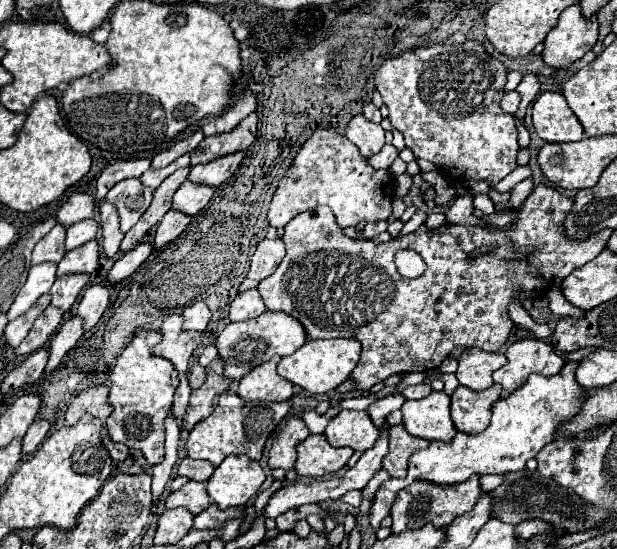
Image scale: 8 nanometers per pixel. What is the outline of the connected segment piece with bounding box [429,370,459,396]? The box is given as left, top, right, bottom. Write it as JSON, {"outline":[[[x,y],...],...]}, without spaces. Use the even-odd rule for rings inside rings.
{"outline":[[[433,370],[433,372],[429,372],[429,374],[433,374],[433,376],[439,376],[443,382],[445,382],[445,388],[443,388],[443,392],[445,394],[453,394],[455,392],[455,388],[459,386],[459,382],[457,382],[457,378],[453,376],[453,374],[441,374],[439,370]]]}

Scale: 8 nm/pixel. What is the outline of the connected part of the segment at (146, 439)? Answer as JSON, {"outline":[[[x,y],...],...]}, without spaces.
{"outline":[[[155,330],[137,334],[121,352],[121,358],[117,358],[117,364],[109,374],[109,404],[113,406],[113,412],[105,420],[107,434],[113,442],[123,442],[129,448],[141,450],[147,466],[157,466],[165,458],[163,420],[173,406],[173,392],[177,388],[177,372],[171,368],[171,362],[151,354],[151,348],[159,344],[159,340],[161,334]]]}

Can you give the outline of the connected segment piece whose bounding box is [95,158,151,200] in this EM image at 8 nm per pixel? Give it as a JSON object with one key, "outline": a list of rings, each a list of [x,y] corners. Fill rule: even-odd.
{"outline":[[[139,158],[139,160],[123,160],[123,162],[115,162],[111,166],[107,166],[103,170],[103,174],[97,178],[97,192],[95,198],[103,200],[105,194],[121,180],[125,178],[139,178],[147,168],[151,166],[151,162],[147,158]]]}

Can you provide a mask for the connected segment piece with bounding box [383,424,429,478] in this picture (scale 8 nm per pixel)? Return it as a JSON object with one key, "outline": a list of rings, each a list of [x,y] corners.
{"outline":[[[401,424],[389,428],[389,452],[383,458],[383,468],[393,478],[407,476],[407,460],[411,458],[411,452],[425,448],[429,442],[417,436],[411,436]]]}

